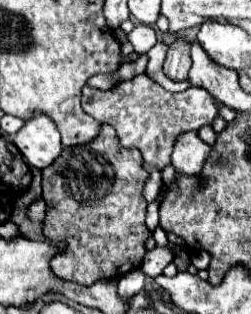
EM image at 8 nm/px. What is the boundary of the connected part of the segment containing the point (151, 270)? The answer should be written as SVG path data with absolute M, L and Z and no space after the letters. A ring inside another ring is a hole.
M156 246L154 250L146 252L140 268L142 268L142 272L144 272L146 276L152 276L152 278L154 278L154 276L162 274L162 270L164 270L172 260L174 260L174 250L172 250L172 246L166 246L166 248Z

